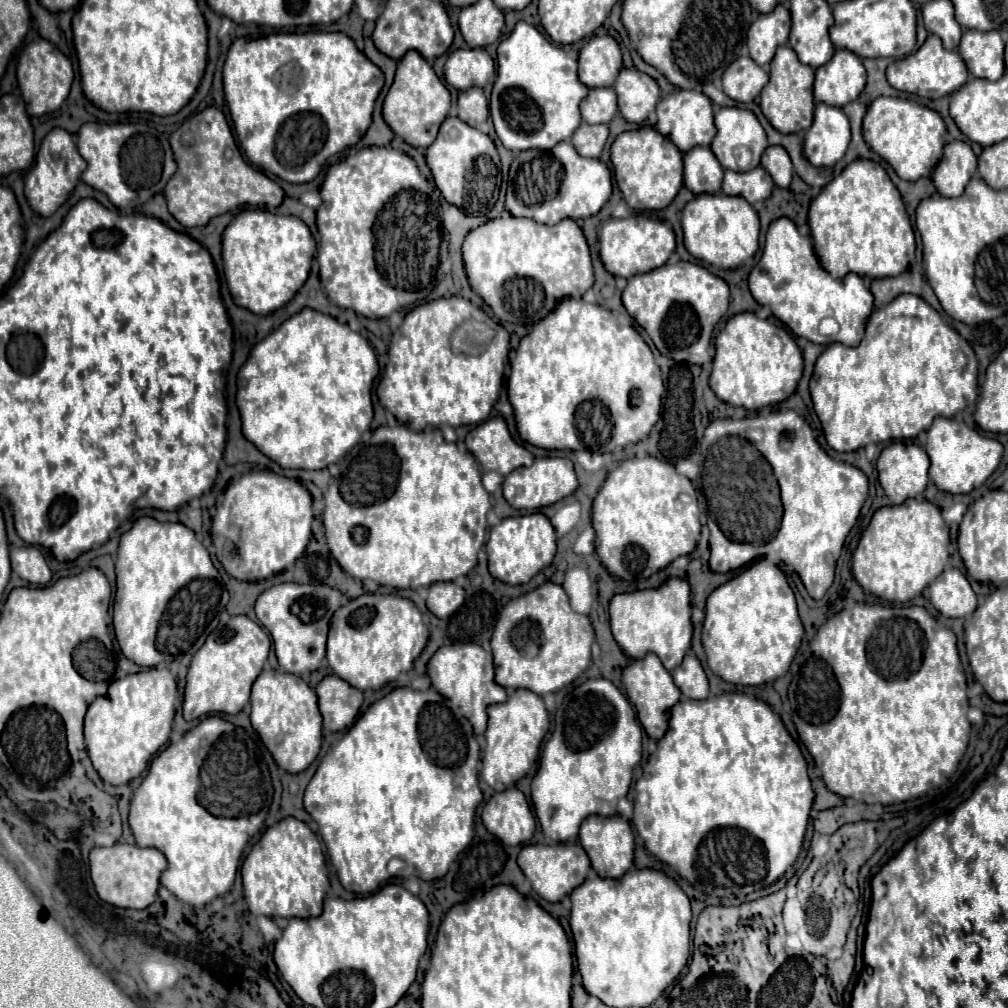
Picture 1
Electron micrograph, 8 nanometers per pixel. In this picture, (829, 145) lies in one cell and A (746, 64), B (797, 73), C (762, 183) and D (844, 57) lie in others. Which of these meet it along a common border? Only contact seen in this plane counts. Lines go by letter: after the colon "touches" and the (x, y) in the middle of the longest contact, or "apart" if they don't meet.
A: apart
B: touches (812, 120)
C: apart
D: touches (829, 104)

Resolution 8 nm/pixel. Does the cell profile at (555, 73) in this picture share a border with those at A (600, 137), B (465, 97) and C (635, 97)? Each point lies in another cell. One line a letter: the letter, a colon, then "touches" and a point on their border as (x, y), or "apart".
A: touches (575, 131)
B: touches (488, 105)
C: apart

